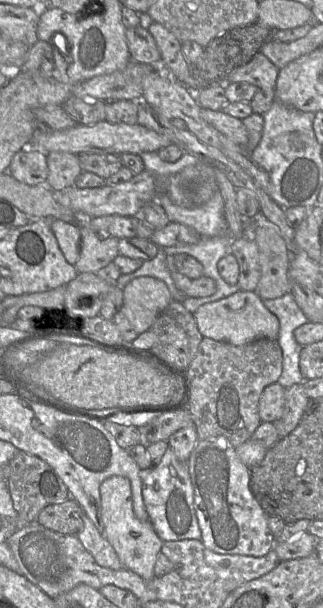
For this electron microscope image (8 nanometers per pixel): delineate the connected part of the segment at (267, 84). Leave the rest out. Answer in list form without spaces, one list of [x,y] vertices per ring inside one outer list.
[[[258,52],[249,63],[234,70],[227,83],[249,83],[259,89],[275,89],[280,69],[263,53]]]

